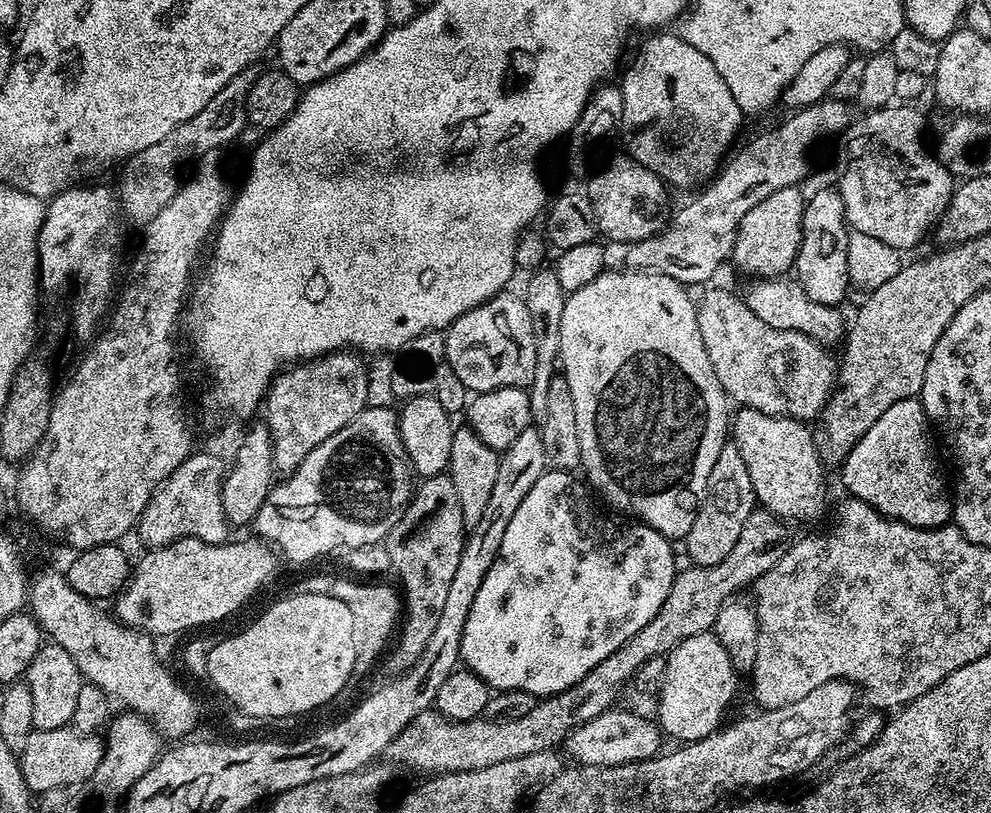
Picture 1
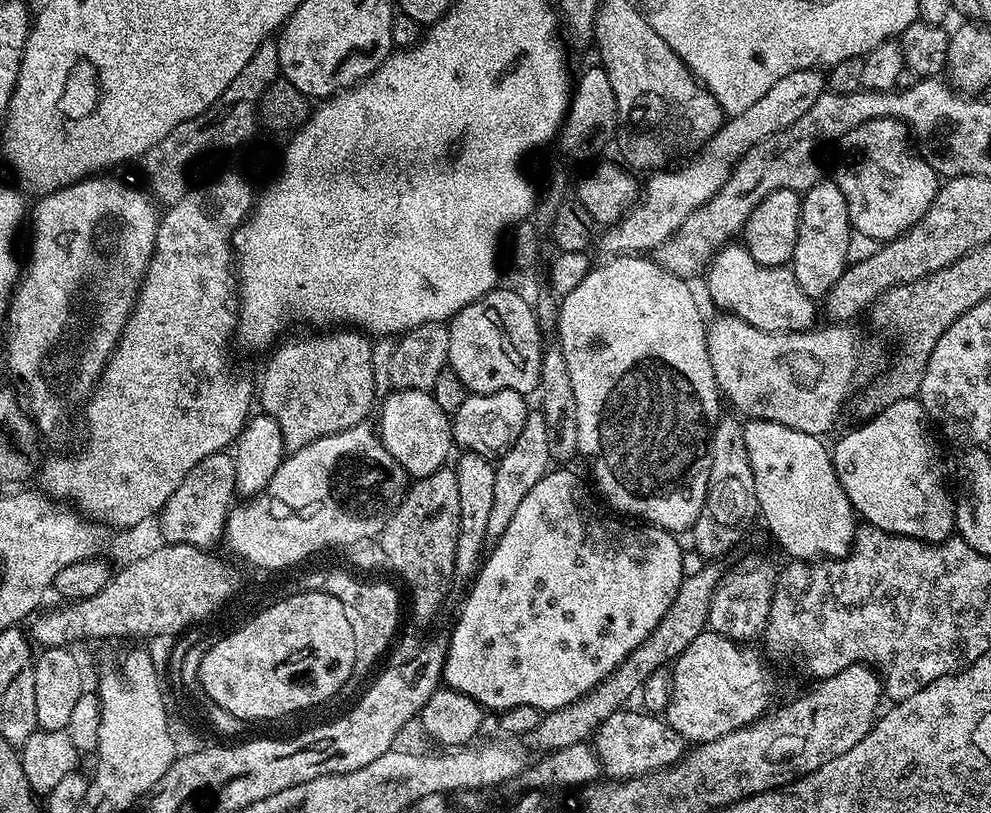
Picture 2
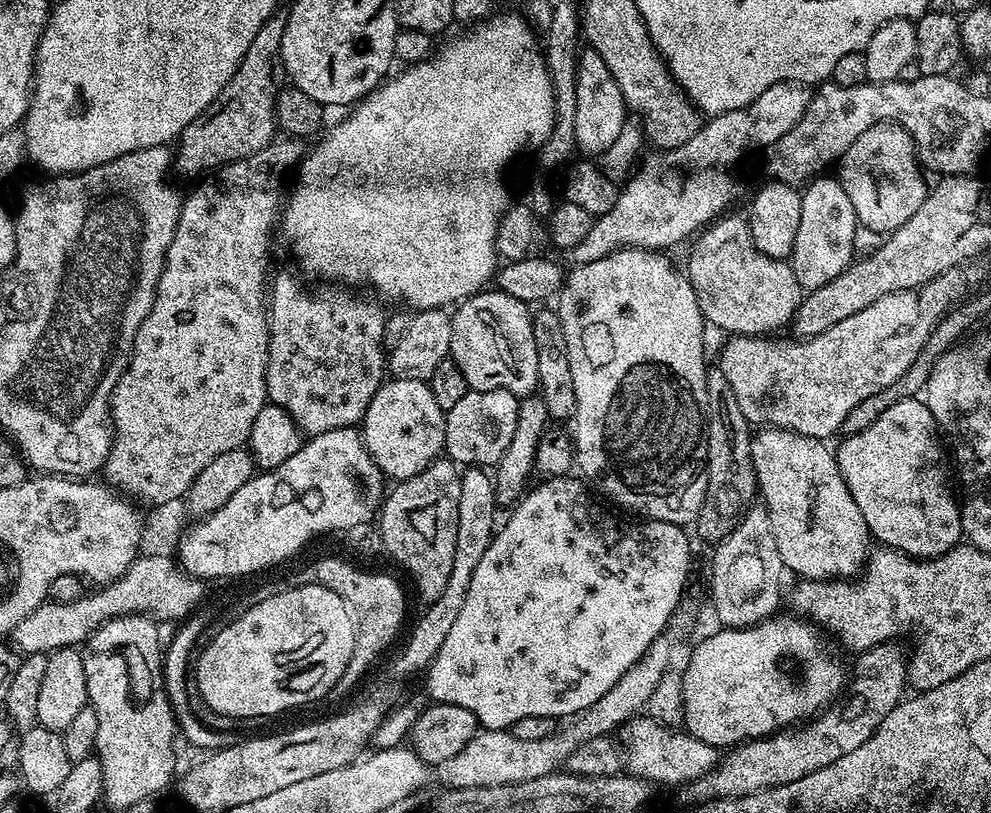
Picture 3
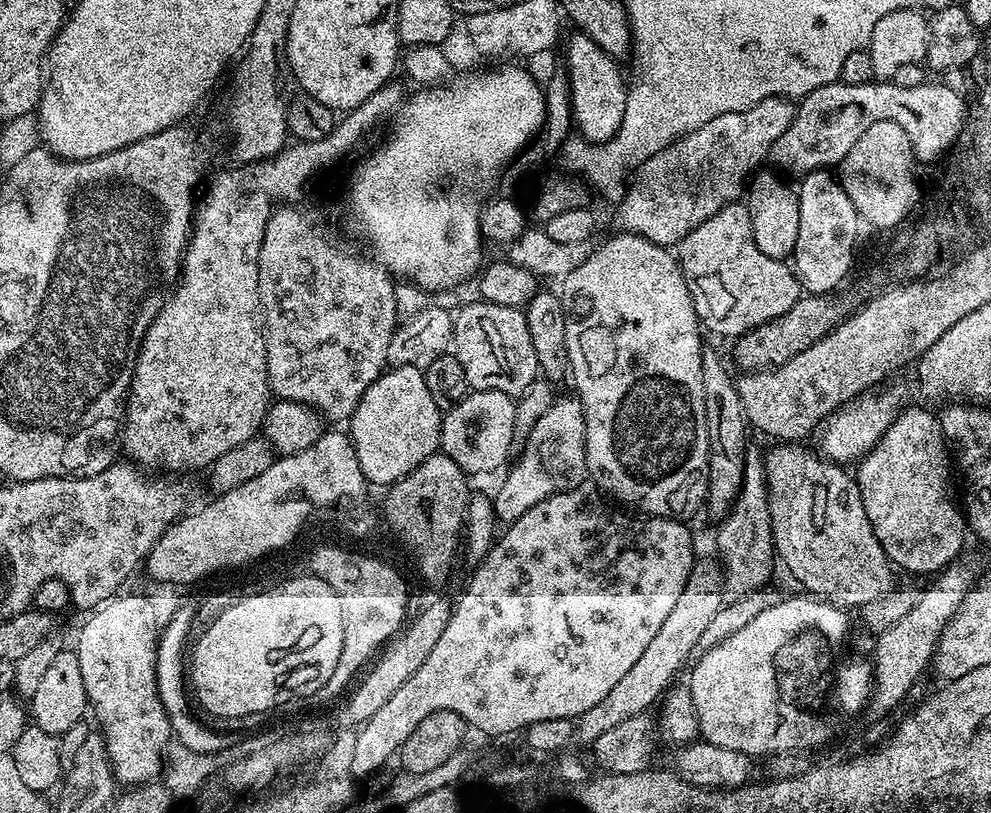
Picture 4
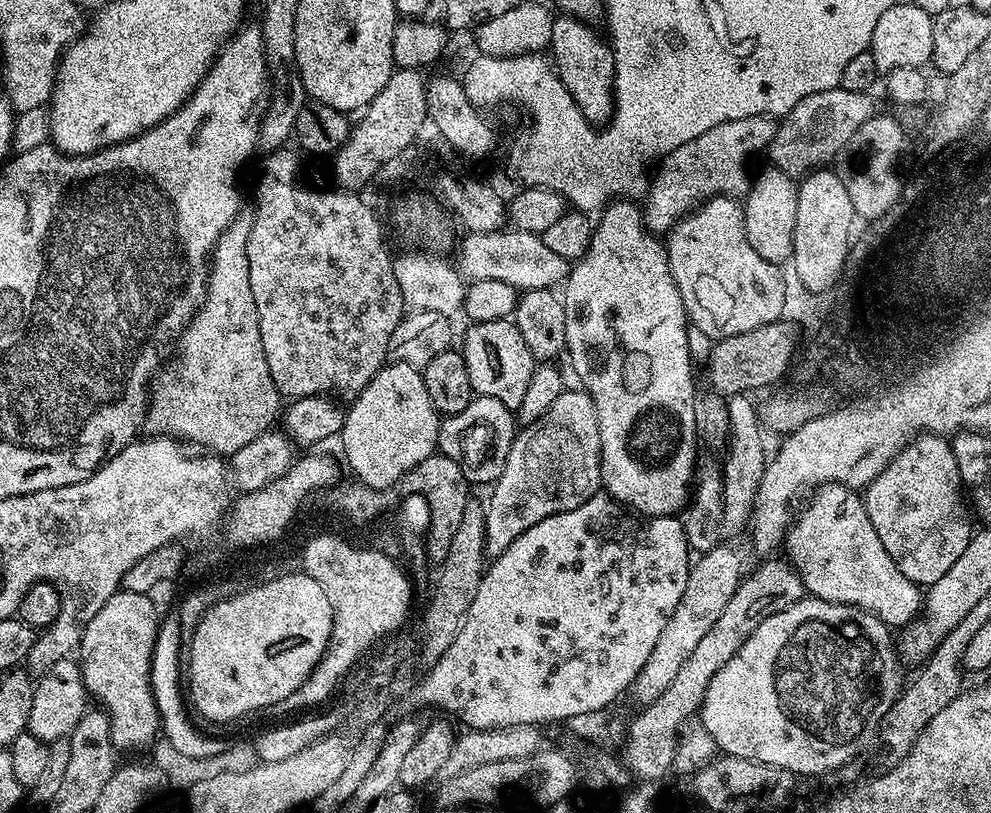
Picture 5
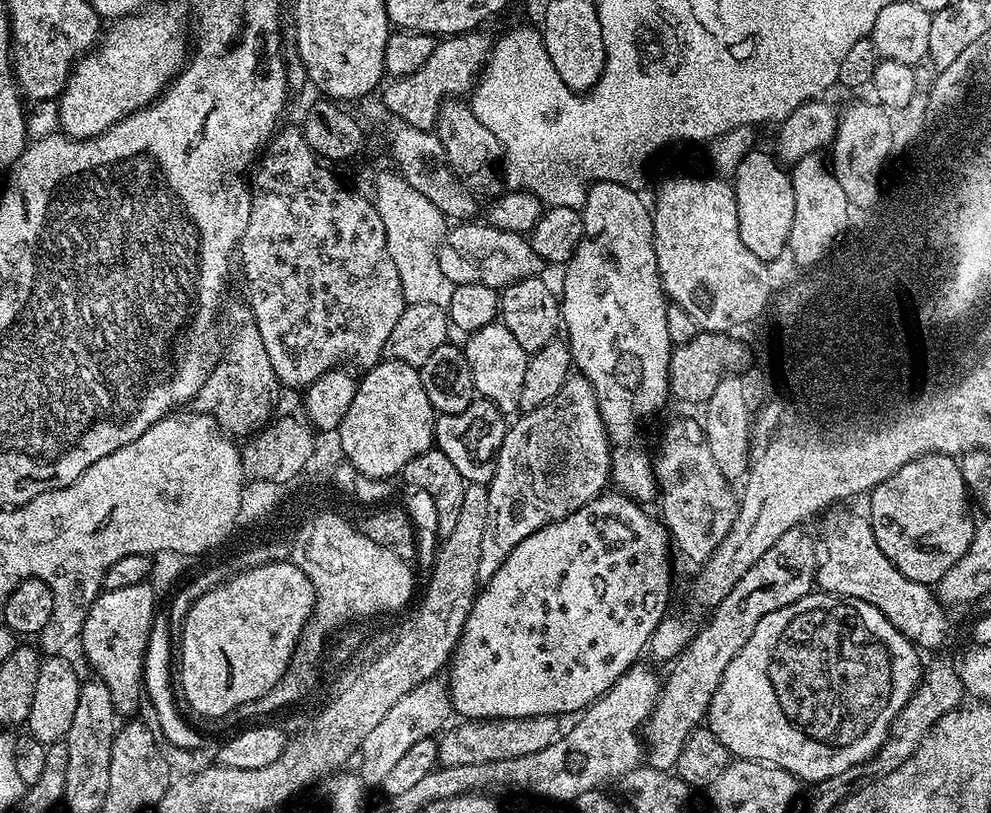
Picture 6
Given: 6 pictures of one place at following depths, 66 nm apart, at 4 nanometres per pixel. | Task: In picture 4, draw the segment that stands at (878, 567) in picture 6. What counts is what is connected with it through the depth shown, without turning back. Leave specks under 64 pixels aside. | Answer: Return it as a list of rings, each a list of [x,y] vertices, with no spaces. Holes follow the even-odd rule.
[[[780,442],[772,447],[763,459],[779,563],[788,567],[805,593],[837,606],[867,606],[893,591],[893,565],[874,538],[855,479],[841,465],[804,448],[808,446]]]

